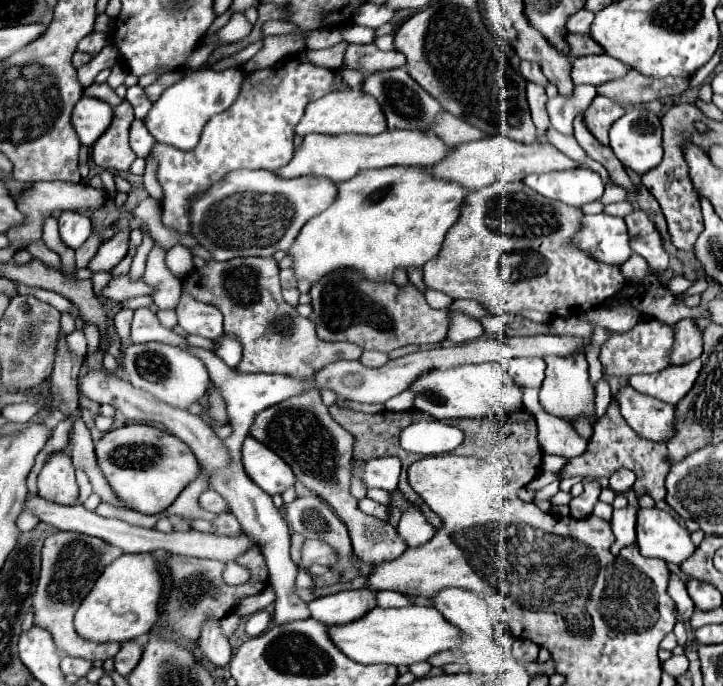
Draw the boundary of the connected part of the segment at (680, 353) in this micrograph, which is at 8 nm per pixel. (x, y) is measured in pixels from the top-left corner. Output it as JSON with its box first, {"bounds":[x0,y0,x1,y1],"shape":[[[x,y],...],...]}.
{"bounds":[670,320,702,364],"shape":[[[680,320],[672,324],[674,332],[674,344],[670,350],[670,362],[672,364],[686,364],[690,360],[696,360],[702,352],[702,340],[700,330],[692,320]]]}

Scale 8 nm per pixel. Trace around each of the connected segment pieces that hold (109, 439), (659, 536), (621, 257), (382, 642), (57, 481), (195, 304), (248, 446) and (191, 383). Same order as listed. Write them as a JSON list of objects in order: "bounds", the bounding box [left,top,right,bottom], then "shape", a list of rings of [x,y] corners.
[{"bounds":[96,424,198,514],"shape":[[[144,424],[106,432],[96,444],[96,462],[124,506],[142,514],[160,514],[198,476],[194,452],[176,436]]]},{"bounds":[636,508,694,564],"shape":[[[640,508],[636,516],[636,544],[642,556],[680,564],[694,552],[690,534],[670,512],[660,508]]]},{"bounds":[570,212,632,266],"shape":[[[602,212],[594,216],[582,216],[580,228],[574,232],[570,244],[588,252],[596,262],[614,266],[624,264],[632,256],[624,220]]]},{"bounds":[328,606,462,664],"shape":[[[406,606],[406,608],[372,608],[372,612],[348,624],[328,626],[328,636],[348,658],[360,664],[414,664],[424,662],[428,656],[456,648],[462,640],[458,628],[448,624],[444,616],[432,606]]]},{"bounds":[38,454,78,506],"shape":[[[52,454],[38,474],[38,494],[40,498],[72,506],[78,502],[78,484],[74,478],[74,464],[68,454]]]},{"bounds":[176,294,224,342],"shape":[[[182,294],[176,314],[178,314],[178,324],[186,330],[186,334],[198,334],[214,342],[218,342],[224,336],[222,316],[210,304],[192,300],[192,296]]]},{"bounds":[242,436,296,496],"shape":[[[246,436],[242,444],[242,464],[246,474],[270,496],[282,494],[296,482],[290,466],[252,436]]]},{"bounds":[124,344,210,410],"shape":[[[132,344],[124,356],[124,370],[132,386],[150,392],[156,400],[180,410],[188,410],[190,404],[200,402],[210,388],[210,376],[202,360],[168,344]]]}]

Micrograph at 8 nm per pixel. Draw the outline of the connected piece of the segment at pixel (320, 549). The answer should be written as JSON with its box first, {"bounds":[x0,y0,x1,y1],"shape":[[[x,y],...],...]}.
{"bounds":[302,540,338,568],"shape":[[[306,540],[302,548],[302,568],[310,568],[312,564],[324,564],[324,566],[334,566],[338,562],[336,550],[326,544],[324,540]]]}

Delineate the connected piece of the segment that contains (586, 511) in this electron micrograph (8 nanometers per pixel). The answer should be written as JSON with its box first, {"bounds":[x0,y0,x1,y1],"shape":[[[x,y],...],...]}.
{"bounds":[570,486,602,518],"shape":[[[584,486],[584,492],[570,502],[570,516],[574,518],[588,518],[598,502],[602,486]]]}

